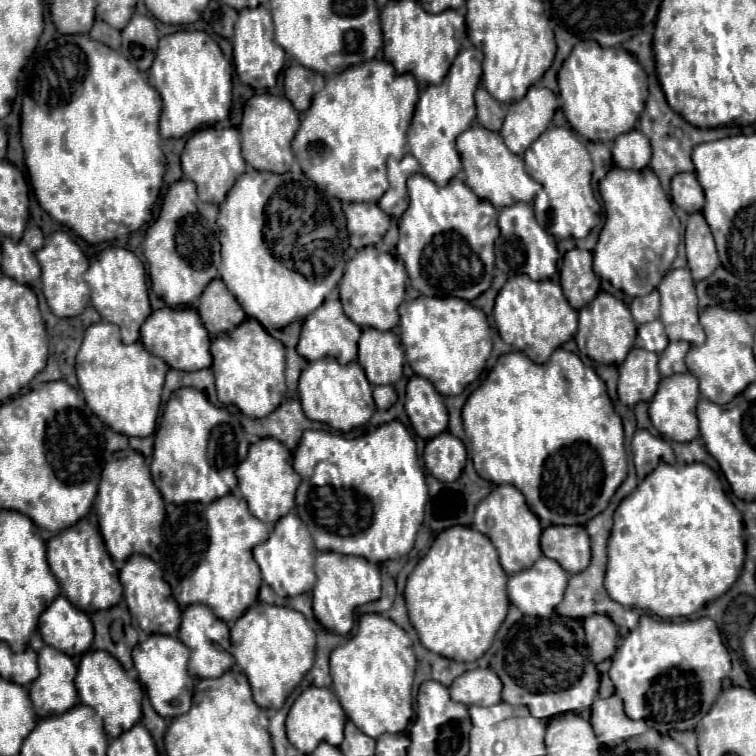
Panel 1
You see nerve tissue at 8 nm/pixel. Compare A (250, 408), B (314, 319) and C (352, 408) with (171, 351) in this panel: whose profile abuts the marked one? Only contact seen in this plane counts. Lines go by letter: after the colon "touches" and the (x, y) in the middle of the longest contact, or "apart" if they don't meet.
A: touches (210, 352)
B: apart
C: apart

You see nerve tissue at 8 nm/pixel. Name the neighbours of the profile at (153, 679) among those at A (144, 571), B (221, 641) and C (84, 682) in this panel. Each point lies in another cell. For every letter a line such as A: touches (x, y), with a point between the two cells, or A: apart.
A: touches (161, 634)
B: touches (188, 657)
C: touches (141, 686)

